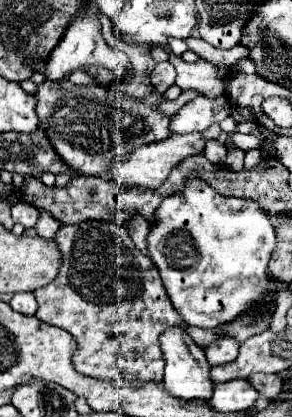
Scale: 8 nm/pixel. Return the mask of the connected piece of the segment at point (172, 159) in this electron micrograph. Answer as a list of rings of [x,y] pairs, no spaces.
[[[171,134],[167,140],[161,140],[159,144],[143,144],[141,148],[135,148],[135,152],[129,152],[129,156],[125,156],[121,162],[117,162],[111,168],[111,176],[115,182],[123,186],[127,184],[127,186],[141,186],[141,188],[159,188],[177,162],[185,160],[187,156],[193,156],[195,150],[201,152],[203,146],[205,140],[201,134],[187,134],[187,136]]]

